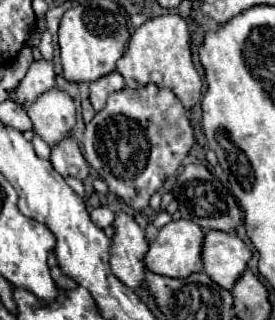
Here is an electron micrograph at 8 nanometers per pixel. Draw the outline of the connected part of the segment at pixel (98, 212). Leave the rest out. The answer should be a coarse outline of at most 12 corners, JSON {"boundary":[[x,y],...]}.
{"boundary":[[106,206],[90,212],[98,228],[112,224],[114,212]]}

